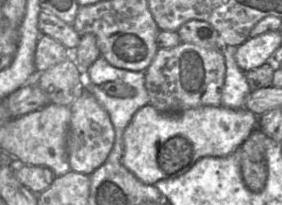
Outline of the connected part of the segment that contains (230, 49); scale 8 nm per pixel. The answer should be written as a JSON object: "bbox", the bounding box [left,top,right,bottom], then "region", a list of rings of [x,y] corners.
{"bbox":[221,45,251,109],"region":[[[227,45],[222,51],[225,57],[226,75],[221,105],[229,109],[245,109],[245,102],[251,90],[245,72],[236,63],[237,46]]]}

